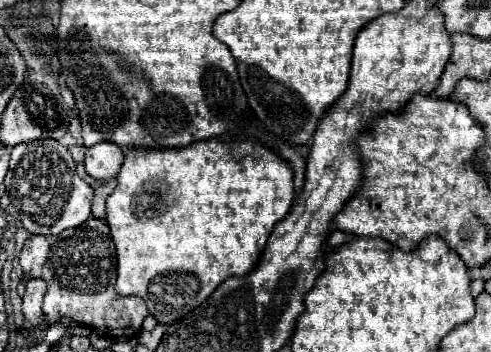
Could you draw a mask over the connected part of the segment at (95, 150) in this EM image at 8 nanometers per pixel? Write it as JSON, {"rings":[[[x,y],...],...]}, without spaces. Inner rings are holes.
{"rings":[[[98,142],[90,148],[86,148],[84,166],[86,166],[86,172],[96,180],[116,178],[122,162],[124,162],[124,152],[116,144]]]}

